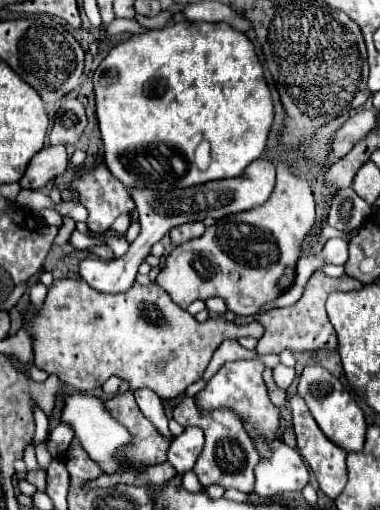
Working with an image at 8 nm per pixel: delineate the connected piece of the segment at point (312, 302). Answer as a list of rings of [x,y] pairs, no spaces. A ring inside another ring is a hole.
[[[315,271],[313,277],[309,279],[307,287],[305,287],[303,297],[295,305],[271,309],[271,311],[265,311],[265,313],[255,313],[255,315],[249,315],[249,317],[237,317],[235,325],[247,325],[253,319],[263,323],[265,335],[259,339],[257,349],[255,349],[259,355],[281,353],[283,341],[285,341],[285,349],[291,349],[291,351],[333,351],[333,349],[337,349],[337,335],[335,335],[333,325],[327,323],[325,299],[333,291],[353,291],[353,289],[361,289],[361,287],[363,287],[363,283],[359,283],[357,279],[351,279],[349,275],[333,279],[333,277],[327,277],[323,271]],[[299,337],[301,337],[301,349],[299,349]]]

